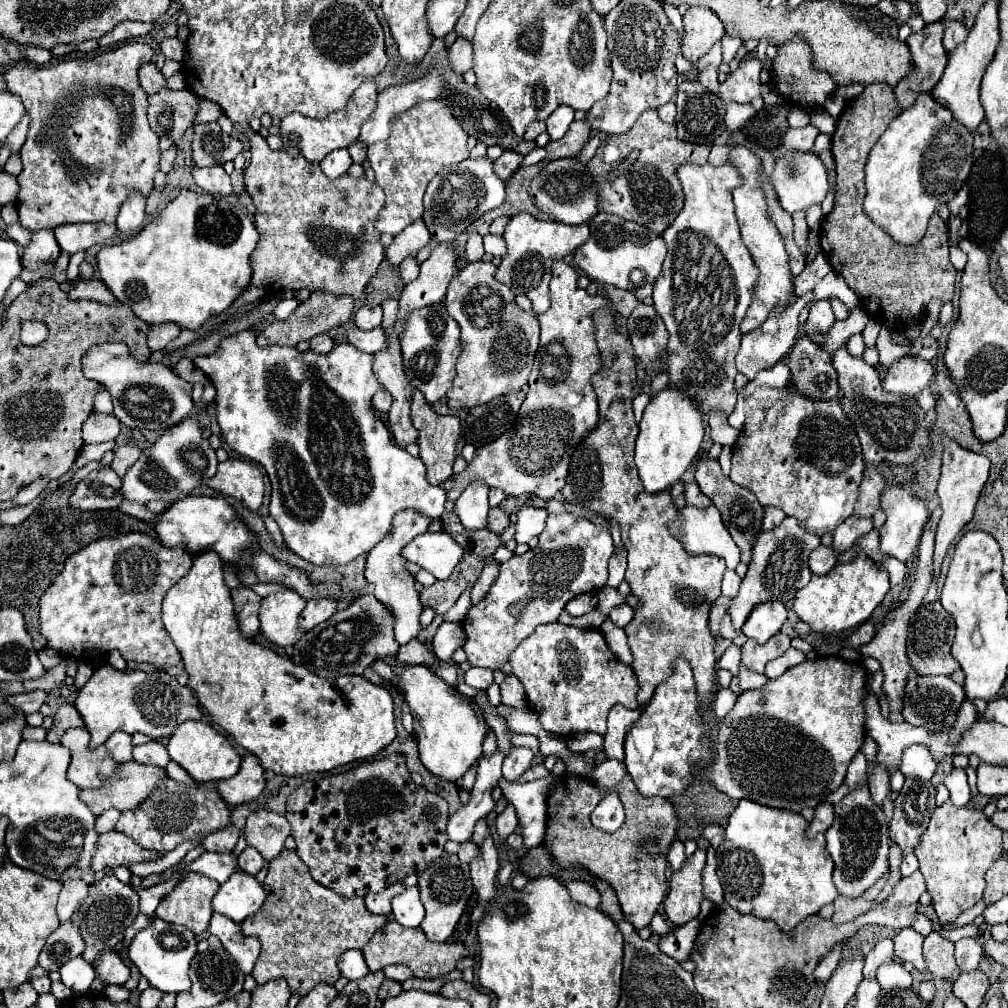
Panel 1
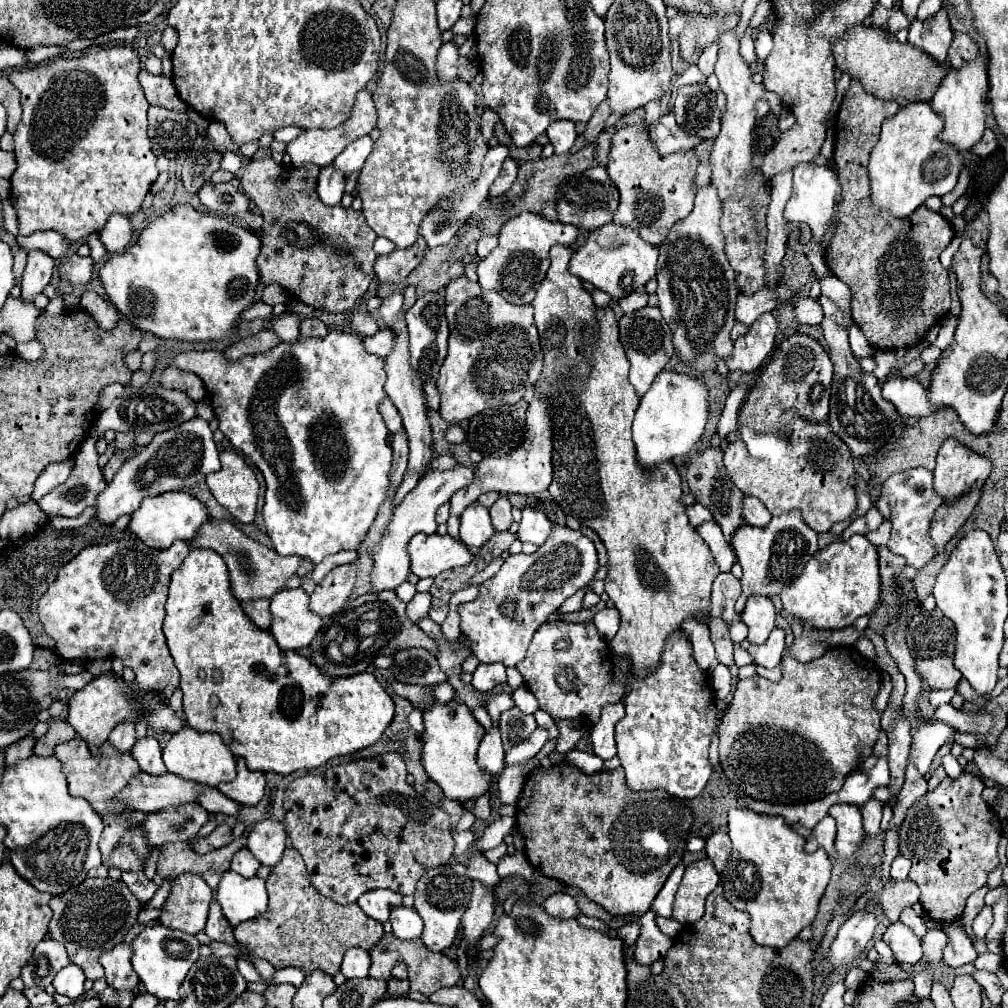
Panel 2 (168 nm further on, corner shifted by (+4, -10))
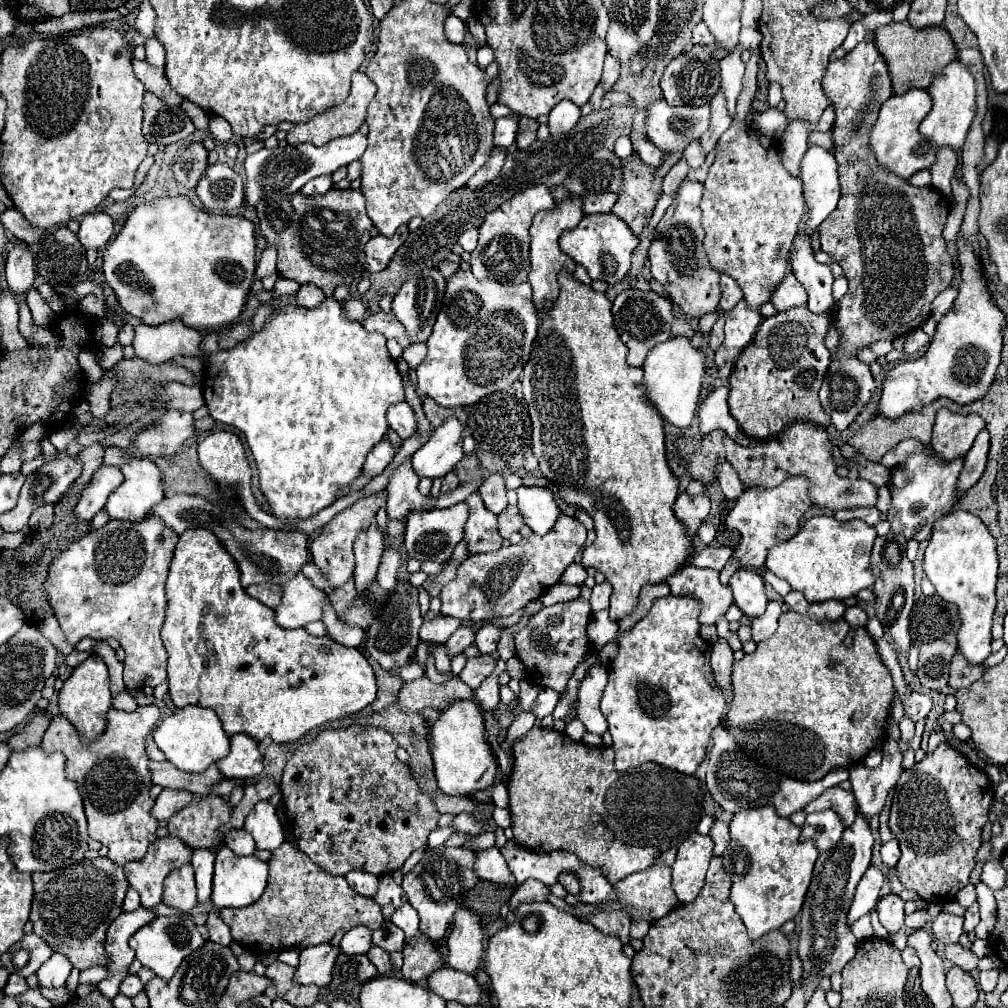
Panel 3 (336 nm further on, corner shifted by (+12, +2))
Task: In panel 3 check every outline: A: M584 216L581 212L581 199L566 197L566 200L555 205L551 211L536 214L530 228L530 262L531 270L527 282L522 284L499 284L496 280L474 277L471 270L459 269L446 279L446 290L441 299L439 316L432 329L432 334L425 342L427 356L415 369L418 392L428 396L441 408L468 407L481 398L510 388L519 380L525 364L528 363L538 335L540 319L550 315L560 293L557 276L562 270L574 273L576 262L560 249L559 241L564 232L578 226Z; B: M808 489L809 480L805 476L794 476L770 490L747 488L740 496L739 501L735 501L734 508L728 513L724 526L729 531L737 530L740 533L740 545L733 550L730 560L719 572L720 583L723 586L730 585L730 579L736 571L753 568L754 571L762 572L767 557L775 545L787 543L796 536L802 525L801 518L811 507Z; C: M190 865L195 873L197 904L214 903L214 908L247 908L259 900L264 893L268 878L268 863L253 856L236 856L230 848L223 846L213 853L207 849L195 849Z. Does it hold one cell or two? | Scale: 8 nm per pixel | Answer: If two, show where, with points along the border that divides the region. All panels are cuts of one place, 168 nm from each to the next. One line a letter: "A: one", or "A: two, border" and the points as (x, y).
A: two, border (526, 283), (531, 287), (532, 303), (536, 317), (539, 320)
B: one
C: two, border (215, 853), (212, 869), (211, 898)

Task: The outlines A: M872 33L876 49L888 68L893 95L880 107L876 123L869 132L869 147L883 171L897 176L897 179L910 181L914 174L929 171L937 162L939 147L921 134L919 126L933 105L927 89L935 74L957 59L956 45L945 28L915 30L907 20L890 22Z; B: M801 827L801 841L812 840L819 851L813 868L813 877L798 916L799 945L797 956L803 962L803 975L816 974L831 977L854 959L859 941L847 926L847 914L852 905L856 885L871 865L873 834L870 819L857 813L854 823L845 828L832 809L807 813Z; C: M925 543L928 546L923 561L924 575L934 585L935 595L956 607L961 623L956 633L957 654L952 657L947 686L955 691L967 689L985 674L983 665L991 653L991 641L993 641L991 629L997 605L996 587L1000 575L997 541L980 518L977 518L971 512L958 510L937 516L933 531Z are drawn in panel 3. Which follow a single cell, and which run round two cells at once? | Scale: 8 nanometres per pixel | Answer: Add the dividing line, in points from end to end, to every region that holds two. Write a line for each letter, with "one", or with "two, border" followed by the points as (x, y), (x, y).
A: two, border (926, 89), (914, 86), (899, 95), (893, 95)
B: two, border (845, 828), (832, 848), (819, 853)
C: two, border (957, 653), (971, 666), (982, 665)

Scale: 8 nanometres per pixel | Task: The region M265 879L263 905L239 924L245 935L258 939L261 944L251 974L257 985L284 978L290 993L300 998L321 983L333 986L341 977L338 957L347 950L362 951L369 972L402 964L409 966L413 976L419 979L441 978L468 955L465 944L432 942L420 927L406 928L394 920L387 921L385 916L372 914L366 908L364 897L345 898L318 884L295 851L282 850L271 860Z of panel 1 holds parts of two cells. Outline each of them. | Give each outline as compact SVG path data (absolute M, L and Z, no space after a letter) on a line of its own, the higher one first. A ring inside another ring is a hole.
M282 850L276 858L268 863L268 874L263 883L265 888L264 903L256 914L248 916L241 926L242 932L260 941L260 955L256 959L252 978L257 985L266 984L269 980L284 978L291 994L300 998L311 992L321 983L333 986L341 977L338 969L338 957L347 950L362 950L374 933L380 930L387 919L374 915L366 908L364 897L345 898L313 880L306 864L300 860L295 851Z
M387 921L377 930L370 942L361 950L369 972L379 972L390 965L402 964L409 966L415 978L437 979L452 972L458 962L468 955L468 948L461 943L437 943L428 940L420 927L406 928L398 922Z

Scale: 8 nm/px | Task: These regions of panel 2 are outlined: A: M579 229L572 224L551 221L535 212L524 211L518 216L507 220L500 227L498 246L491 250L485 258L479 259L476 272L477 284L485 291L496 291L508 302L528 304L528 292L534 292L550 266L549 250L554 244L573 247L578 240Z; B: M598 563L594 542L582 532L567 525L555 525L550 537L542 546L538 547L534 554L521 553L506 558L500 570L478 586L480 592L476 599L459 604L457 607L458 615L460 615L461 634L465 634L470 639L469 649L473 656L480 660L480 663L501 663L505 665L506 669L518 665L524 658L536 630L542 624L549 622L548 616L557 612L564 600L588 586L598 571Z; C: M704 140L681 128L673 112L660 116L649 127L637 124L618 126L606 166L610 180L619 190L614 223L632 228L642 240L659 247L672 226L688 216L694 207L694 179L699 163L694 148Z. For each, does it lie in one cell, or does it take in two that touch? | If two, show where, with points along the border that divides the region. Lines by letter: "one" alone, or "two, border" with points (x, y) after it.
A: one
B: one
C: two, border (647, 127), (649, 138), (654, 147), (663, 155), (678, 150), (693, 149)

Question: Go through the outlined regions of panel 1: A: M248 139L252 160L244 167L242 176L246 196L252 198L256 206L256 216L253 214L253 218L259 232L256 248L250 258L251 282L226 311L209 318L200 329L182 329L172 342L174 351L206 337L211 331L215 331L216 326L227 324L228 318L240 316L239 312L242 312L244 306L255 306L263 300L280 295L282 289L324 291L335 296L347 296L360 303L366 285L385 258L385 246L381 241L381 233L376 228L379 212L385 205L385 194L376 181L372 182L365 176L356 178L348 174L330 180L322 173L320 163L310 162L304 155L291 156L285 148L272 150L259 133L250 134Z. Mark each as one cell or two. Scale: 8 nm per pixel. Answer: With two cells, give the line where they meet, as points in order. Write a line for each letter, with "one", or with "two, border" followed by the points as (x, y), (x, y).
A: one

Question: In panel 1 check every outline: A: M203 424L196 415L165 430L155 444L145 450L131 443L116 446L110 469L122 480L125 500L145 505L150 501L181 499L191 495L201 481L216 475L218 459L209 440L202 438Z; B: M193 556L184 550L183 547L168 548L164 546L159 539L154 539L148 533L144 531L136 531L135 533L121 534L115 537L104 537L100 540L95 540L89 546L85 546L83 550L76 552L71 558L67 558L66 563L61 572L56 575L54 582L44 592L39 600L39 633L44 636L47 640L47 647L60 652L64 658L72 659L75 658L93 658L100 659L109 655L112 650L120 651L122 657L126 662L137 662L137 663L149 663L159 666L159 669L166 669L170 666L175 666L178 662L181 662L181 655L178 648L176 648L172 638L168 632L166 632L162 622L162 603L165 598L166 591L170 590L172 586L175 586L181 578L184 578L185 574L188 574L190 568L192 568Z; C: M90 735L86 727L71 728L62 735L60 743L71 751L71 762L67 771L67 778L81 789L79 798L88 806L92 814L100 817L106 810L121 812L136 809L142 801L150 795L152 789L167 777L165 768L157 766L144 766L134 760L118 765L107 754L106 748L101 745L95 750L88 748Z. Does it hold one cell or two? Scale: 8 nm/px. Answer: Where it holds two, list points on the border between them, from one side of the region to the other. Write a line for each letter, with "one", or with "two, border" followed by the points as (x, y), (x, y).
A: two, border (142, 450), (132, 465), (121, 479)
B: one
C: two, border (119, 765), (114, 775), (99, 787), (81, 789)

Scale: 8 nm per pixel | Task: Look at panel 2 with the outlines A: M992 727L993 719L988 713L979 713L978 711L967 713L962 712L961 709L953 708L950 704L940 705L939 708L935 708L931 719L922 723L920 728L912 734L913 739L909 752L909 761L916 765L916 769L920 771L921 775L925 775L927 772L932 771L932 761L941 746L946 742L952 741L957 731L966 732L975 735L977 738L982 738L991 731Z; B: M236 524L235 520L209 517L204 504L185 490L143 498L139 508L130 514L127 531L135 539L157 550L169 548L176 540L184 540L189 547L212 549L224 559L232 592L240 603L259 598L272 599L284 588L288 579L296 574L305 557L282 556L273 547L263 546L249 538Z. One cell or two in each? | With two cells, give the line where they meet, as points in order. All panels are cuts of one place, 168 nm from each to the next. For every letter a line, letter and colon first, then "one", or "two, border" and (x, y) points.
A: two, border (926, 722), (943, 721), (957, 730)
B: two, border (209, 519), (206, 519), (199, 526), (195, 536), (186, 542)

